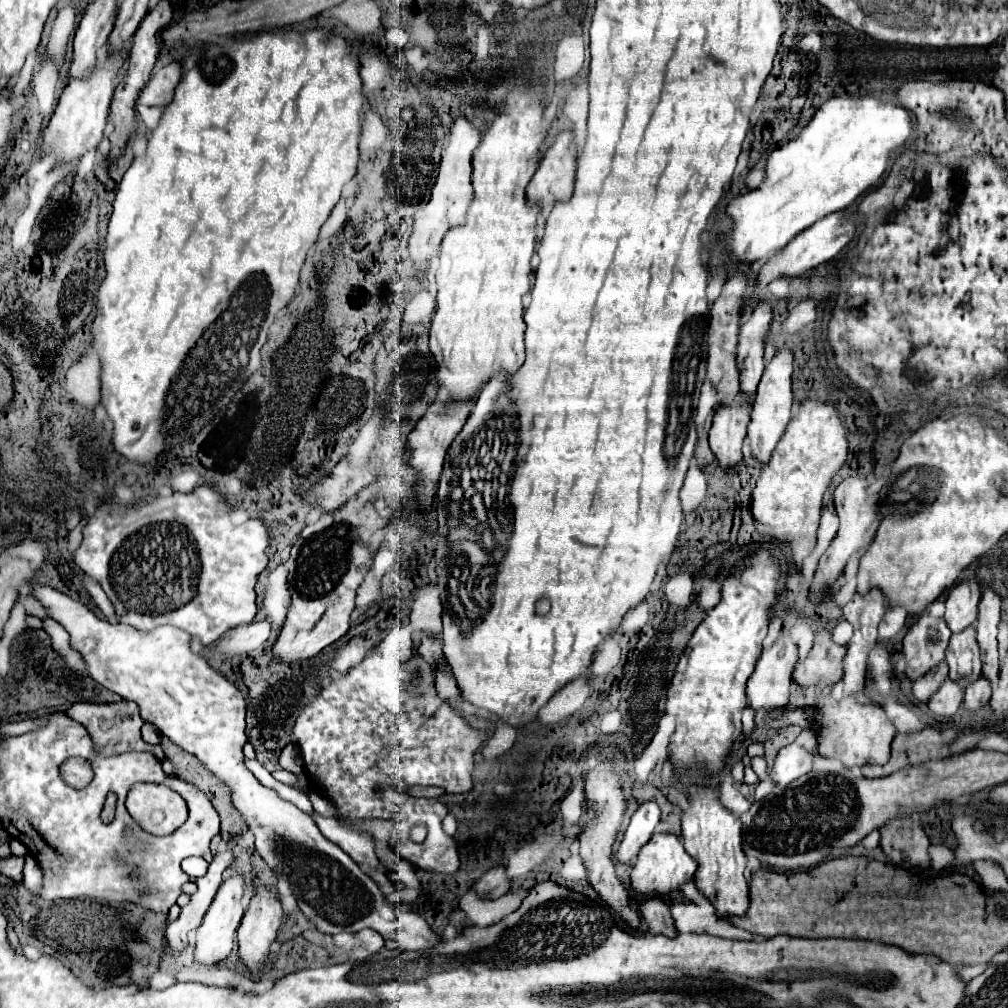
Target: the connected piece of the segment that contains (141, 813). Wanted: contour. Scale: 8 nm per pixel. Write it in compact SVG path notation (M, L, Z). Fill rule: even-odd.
M136 783L128 791L126 809L152 835L170 835L188 817L186 801L164 783Z

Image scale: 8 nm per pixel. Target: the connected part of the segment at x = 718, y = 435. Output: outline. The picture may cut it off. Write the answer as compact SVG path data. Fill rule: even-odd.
M742 397L738 399L738 403L724 405L714 415L714 423L712 423L712 429L710 429L710 449L712 449L720 469L724 473L734 469L742 461L742 443L744 443L744 437L746 437L748 423L750 423L750 409L748 409L746 403L742 403Z

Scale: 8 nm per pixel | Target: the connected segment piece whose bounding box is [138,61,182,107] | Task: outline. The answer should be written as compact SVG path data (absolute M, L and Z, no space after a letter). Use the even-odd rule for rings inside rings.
M172 61L170 65L162 67L160 71L156 71L148 85L142 89L140 97L138 97L138 103L142 105L168 105L168 101L174 97L174 89L176 85L180 83L180 77L182 77L182 71L180 71L180 63Z

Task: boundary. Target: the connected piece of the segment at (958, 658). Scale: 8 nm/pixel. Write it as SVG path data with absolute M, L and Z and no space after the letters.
M968 627L964 633L950 637L950 645L946 651L946 663L950 667L948 677L956 683L962 683L962 689L974 683L978 675L982 675L982 661L974 637L974 629Z

